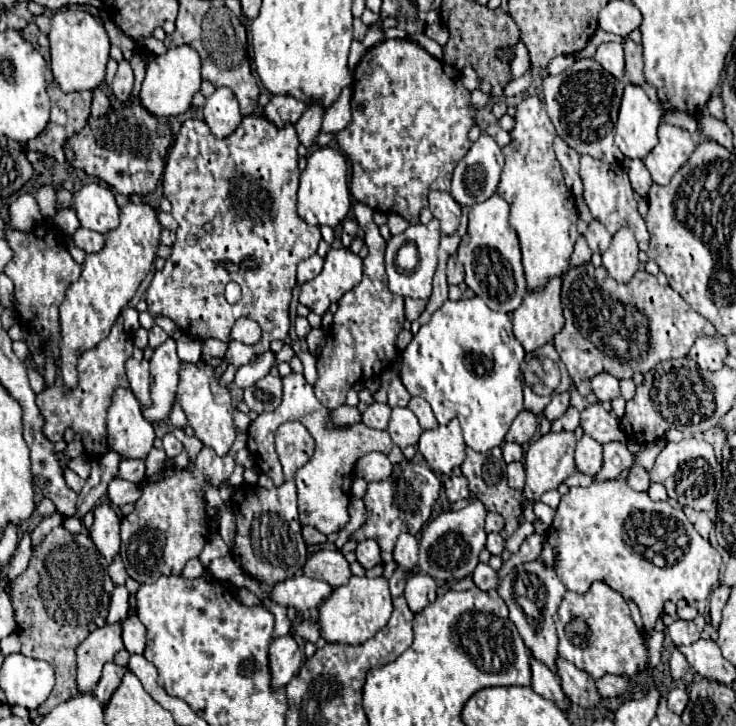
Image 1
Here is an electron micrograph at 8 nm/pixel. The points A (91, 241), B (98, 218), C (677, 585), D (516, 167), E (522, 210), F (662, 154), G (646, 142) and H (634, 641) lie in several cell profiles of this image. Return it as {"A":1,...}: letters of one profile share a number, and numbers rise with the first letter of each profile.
{"A":1,"B":2,"C":3,"D":4,"E":4,"F":5,"G":6,"H":7}

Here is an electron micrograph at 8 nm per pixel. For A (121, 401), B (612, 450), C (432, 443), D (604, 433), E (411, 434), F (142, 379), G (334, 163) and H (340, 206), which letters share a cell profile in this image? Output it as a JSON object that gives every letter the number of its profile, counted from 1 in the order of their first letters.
{"A":1,"B":2,"C":3,"D":4,"E":5,"F":6,"G":7,"H":7}

